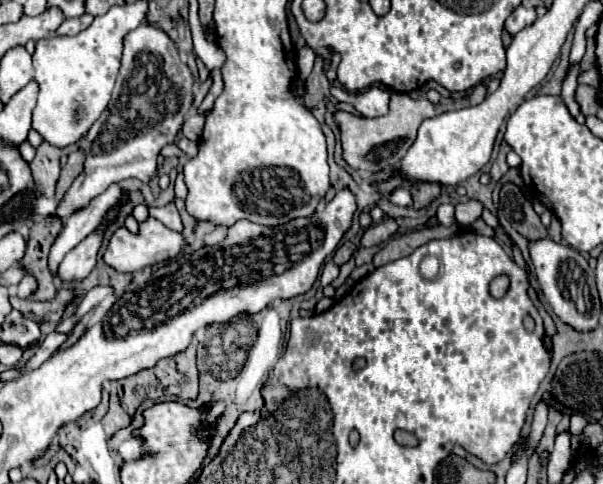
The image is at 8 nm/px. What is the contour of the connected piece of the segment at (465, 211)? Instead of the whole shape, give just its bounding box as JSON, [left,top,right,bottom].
[455,200,483,226]

